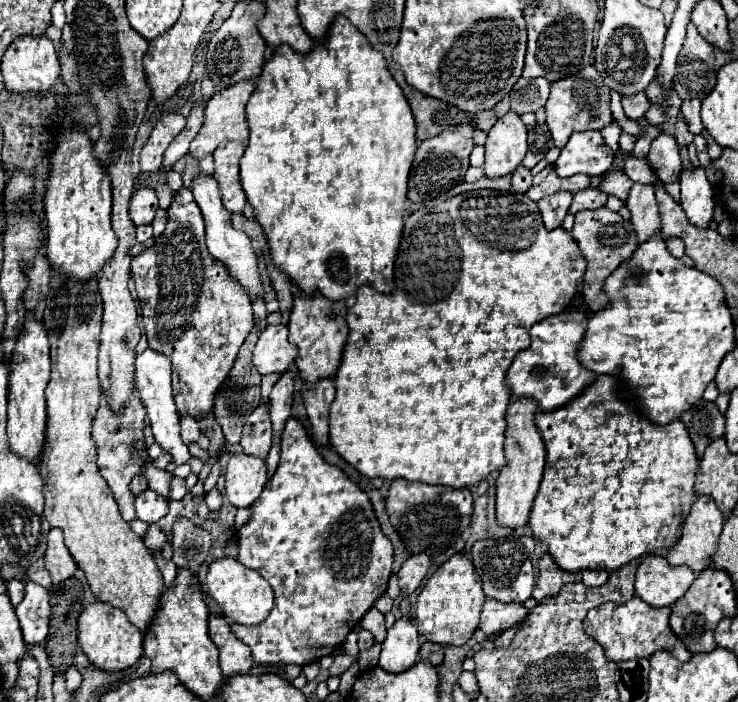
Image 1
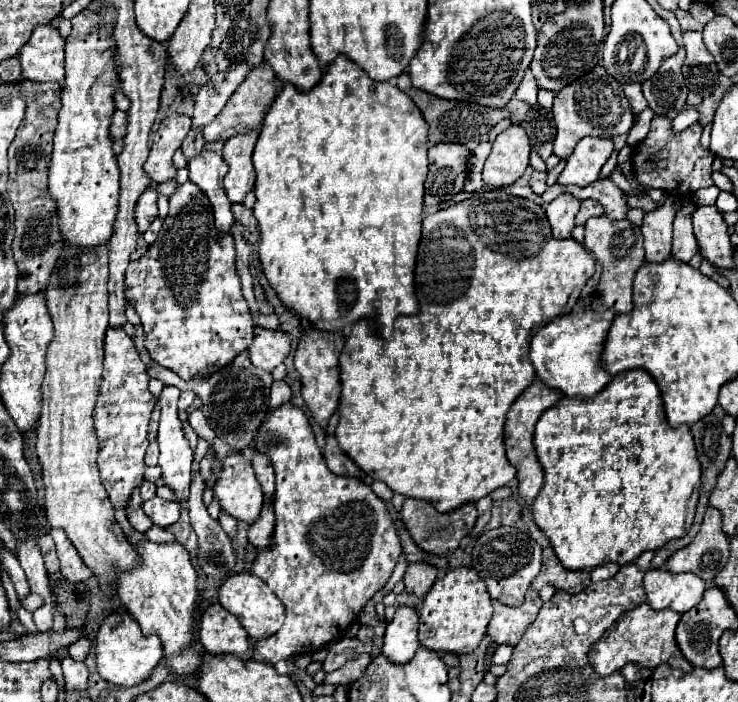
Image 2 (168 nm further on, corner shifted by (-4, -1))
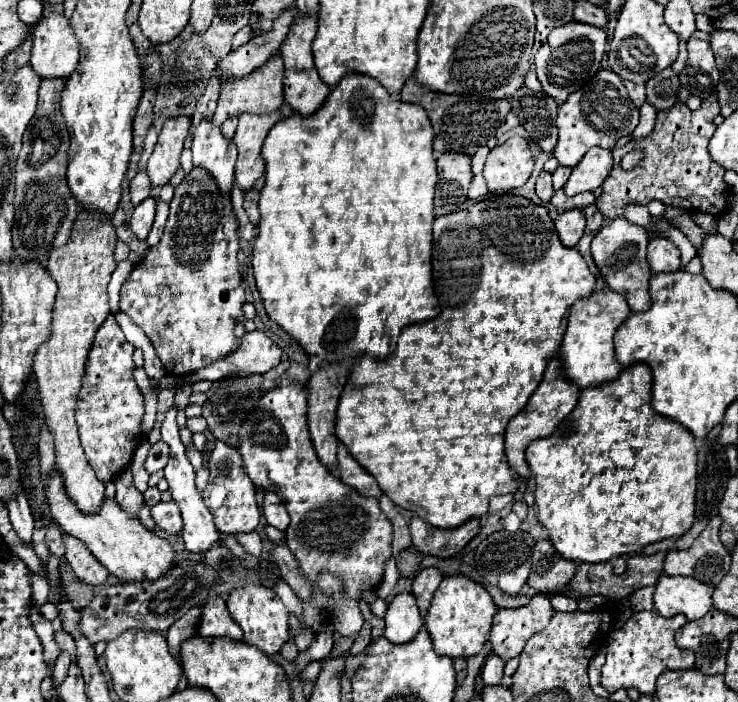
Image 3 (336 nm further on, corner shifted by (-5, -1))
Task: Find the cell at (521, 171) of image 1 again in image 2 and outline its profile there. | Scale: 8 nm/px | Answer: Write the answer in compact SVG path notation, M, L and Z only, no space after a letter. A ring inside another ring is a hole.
M533 172L531 178L529 178L529 186L531 186L531 190L533 190L535 194L543 194L545 188L547 188L545 180L547 180L547 172Z

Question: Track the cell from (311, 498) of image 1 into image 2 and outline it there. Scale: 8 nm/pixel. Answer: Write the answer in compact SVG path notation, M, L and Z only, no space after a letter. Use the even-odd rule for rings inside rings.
M291 402L271 412L265 424L261 424L257 430L253 446L269 454L275 468L277 488L273 500L275 528L271 534L271 544L267 550L257 550L251 572L267 582L287 612L281 630L255 642L255 654L259 654L269 664L277 664L279 660L313 654L327 648L333 640L343 638L347 630L357 622L365 604L389 580L401 556L401 544L385 502L379 500L375 492L371 492L369 484L359 482L357 478L337 476L327 468L321 448L315 442L309 418Z

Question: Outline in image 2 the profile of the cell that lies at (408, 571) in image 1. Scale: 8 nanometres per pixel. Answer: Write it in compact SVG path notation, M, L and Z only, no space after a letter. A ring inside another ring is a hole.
M409 564L403 576L405 592L423 598L437 578L437 568L431 564Z

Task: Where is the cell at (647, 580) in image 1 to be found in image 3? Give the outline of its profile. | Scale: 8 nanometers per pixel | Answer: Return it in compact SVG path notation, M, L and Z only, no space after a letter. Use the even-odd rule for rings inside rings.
M660 576L654 592L654 608L672 618L684 614L688 620L698 620L712 610L712 588L684 576Z

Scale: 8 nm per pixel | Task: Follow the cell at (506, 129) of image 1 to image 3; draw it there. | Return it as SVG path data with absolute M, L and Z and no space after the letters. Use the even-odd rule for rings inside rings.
M512 136L502 146L490 150L482 174L492 194L506 194L524 186L532 170L534 156L526 138Z

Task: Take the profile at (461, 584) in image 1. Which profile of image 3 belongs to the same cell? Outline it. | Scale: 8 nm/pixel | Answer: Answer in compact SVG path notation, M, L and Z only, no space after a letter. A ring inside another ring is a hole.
M466 576L444 578L440 582L440 588L436 590L436 596L426 616L426 628L432 636L434 650L440 656L448 656L452 660L470 658L478 654L484 642L488 640L488 632L492 628L492 618L496 612L498 608L492 602L492 596L488 594L488 590L476 584L474 580Z

